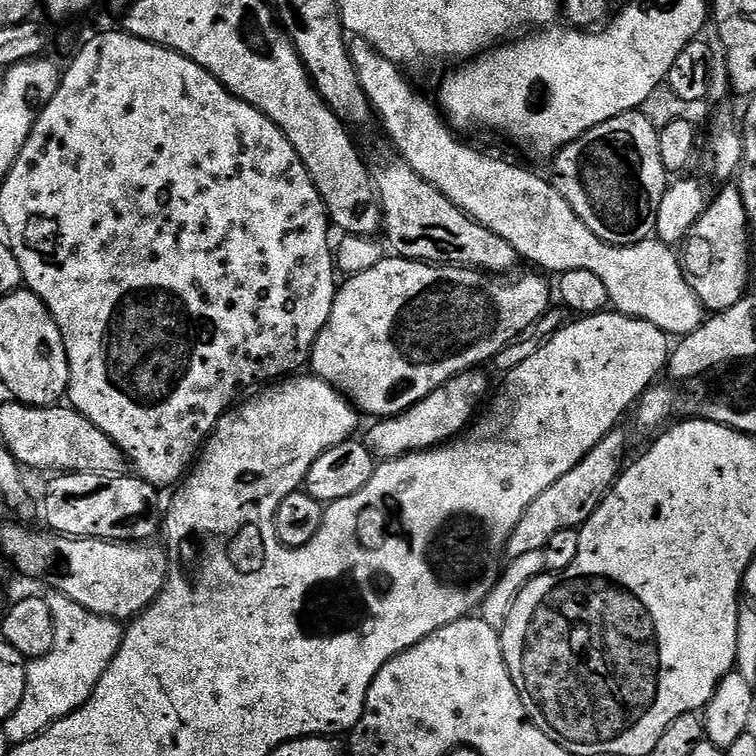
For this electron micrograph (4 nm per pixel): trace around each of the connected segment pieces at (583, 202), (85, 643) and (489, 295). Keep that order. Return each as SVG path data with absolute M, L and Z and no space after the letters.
M639 110L594 126L556 153L550 183L566 202L608 244L637 244L655 233L658 206L670 183L658 150L659 131Z
M55 590L45 600L55 622L54 646L42 658L29 663L22 703L10 718L3 721L6 738L12 746L32 739L81 708L123 640L124 628L119 621L96 615Z
M398 255L385 258L382 262L378 262L378 266L373 266L371 270L366 270L357 276L349 276L339 285L334 298L334 306L330 310L330 318L324 329L318 334L312 347L311 371L319 380L324 380L332 385L337 392L347 397L365 417L368 415L372 416L371 418L387 418L405 412L410 406L422 402L422 398L426 398L426 394L438 390L438 386L442 386L450 378L487 365L509 342L517 340L523 332L534 327L550 311L554 304L553 289L543 280L543 278L545 279L543 275L537 274L535 271L532 272L526 273L525 276L516 276L517 274L488 275L478 268L454 268L438 264L423 264L420 260L406 260L403 256Z

